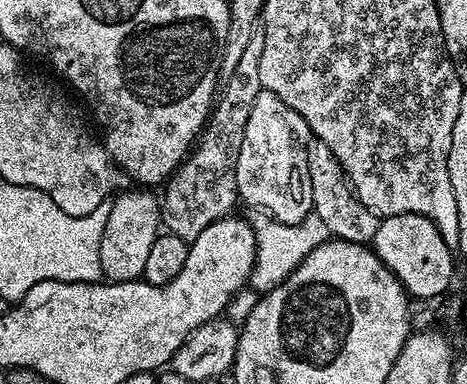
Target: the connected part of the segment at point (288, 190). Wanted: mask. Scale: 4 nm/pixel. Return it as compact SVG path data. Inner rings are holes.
M268 91L257 93L257 102L253 104L253 110L249 113L249 125L245 125L245 141L241 141L241 157L237 157L237 189L239 190L239 199L247 202L251 209L258 209L260 212L266 212L272 219L277 222L285 223L301 223L306 215L312 212L313 205L313 185L309 185L309 157L307 149L313 142L313 136L309 125L305 121L305 117L301 117L293 109L289 109L289 105L285 105L285 101L281 101L281 97L277 97Z

